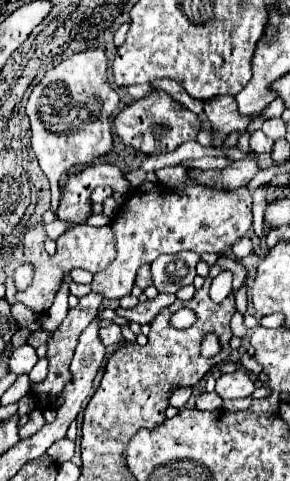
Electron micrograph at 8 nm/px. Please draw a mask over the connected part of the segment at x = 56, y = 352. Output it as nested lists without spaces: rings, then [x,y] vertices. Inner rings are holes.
[[[89,293],[85,297],[79,299],[79,305],[75,309],[69,309],[67,311],[67,317],[63,319],[63,323],[49,335],[47,339],[47,359],[49,359],[49,375],[43,383],[39,385],[33,385],[33,397],[37,403],[41,403],[43,407],[49,407],[49,403],[63,391],[63,387],[69,383],[69,365],[71,365],[71,359],[73,359],[73,349],[77,347],[77,341],[79,341],[79,335],[83,333],[83,329],[93,321],[93,317],[97,315],[99,311],[99,305],[101,305],[103,297],[99,293]]]

